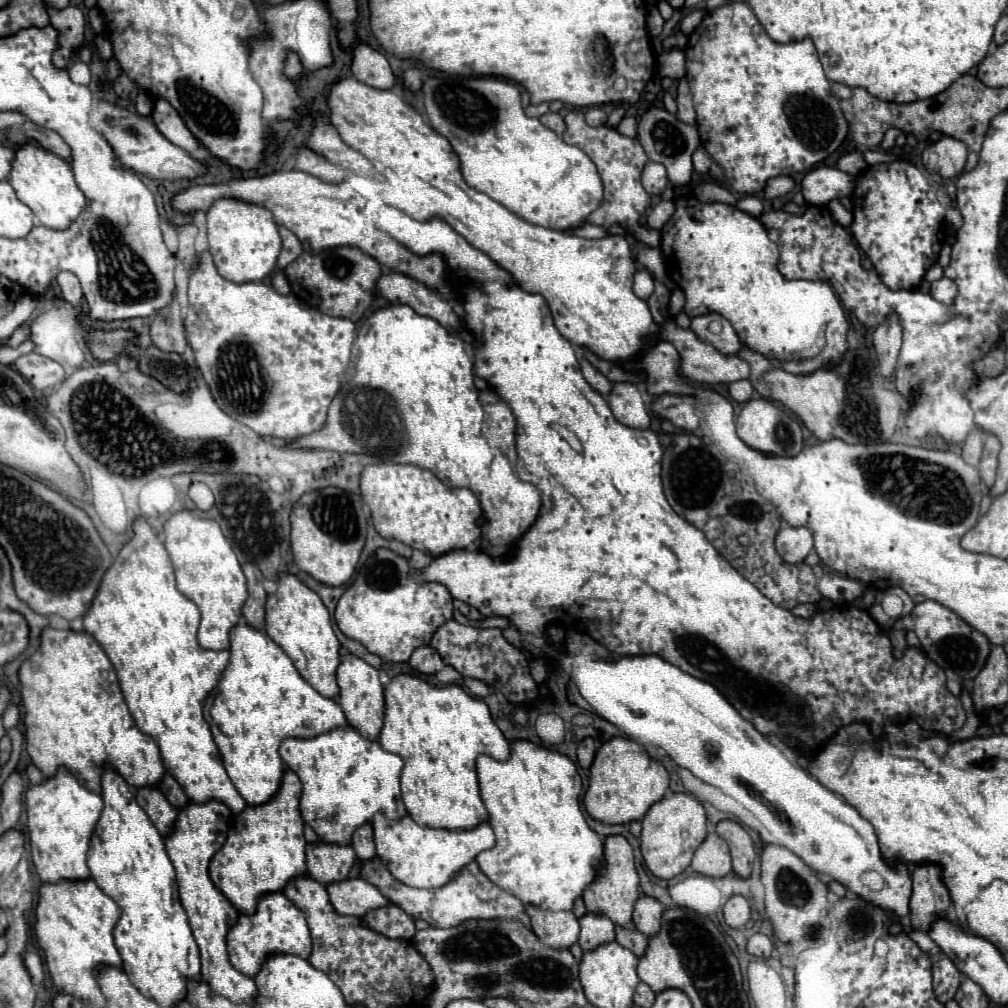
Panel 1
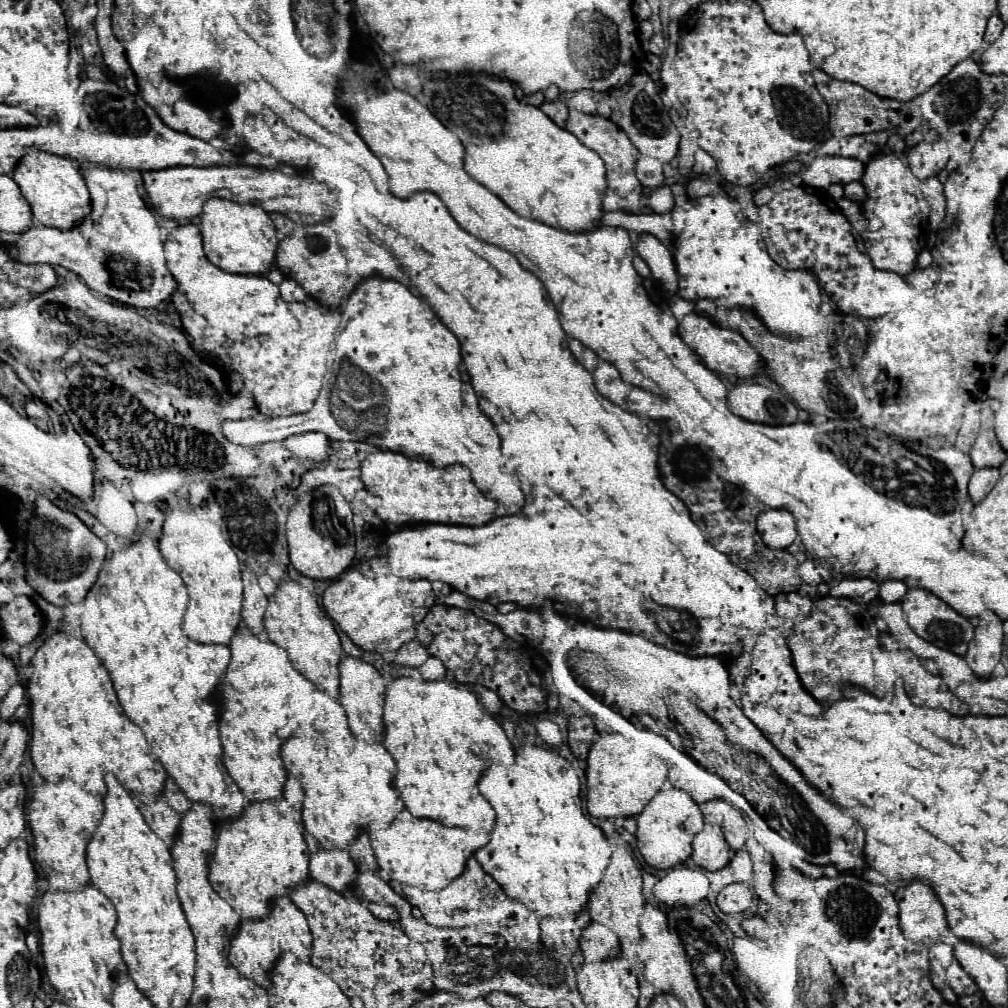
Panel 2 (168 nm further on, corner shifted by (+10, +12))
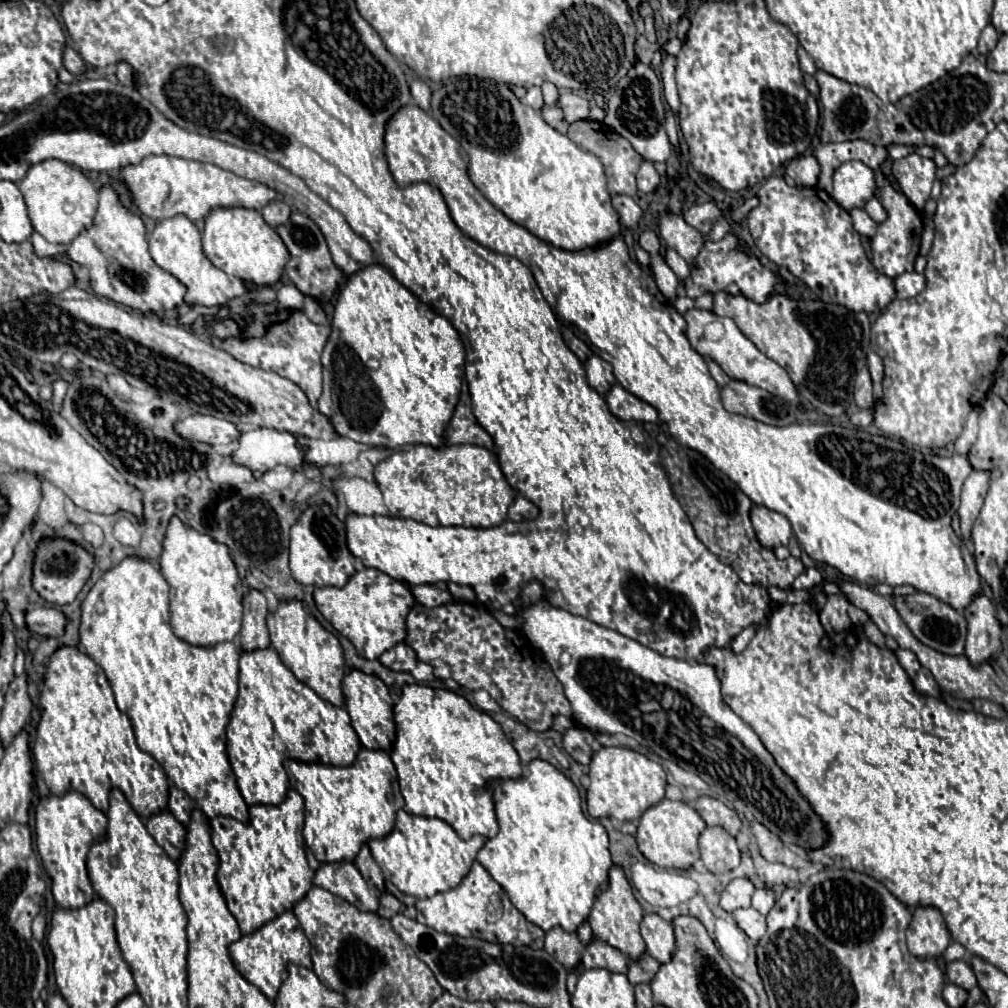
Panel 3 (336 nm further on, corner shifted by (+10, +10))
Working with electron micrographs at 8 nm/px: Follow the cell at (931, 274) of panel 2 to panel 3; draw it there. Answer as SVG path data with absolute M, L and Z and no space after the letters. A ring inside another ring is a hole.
M905 272L897 276L893 282L895 282L897 298L913 298L925 288L925 276L917 272Z

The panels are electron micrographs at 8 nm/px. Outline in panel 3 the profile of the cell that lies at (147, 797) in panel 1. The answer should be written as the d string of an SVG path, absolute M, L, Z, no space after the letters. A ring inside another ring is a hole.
M169 812L151 816L145 822L145 826L149 834L155 838L155 842L167 852L167 856L177 862L185 850L185 834L187 834L185 826L181 826Z

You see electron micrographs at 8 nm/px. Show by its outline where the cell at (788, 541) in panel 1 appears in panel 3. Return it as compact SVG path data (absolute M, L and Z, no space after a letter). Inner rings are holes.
M753 506L751 508L751 524L755 528L755 536L765 548L775 548L775 546L787 546L793 530L789 520L773 512L765 506Z

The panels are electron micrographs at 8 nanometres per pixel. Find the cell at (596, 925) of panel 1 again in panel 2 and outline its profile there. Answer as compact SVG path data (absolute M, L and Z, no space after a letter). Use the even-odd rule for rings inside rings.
M589 920L581 928L577 946L583 950L587 960L595 960L595 958L607 956L611 950L617 948L617 934L609 926Z

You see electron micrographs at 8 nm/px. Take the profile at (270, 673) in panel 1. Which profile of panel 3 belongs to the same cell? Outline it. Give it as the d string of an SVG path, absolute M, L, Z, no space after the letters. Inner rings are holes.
M273 648L241 652L239 660L239 696L231 712L227 726L227 754L231 768L237 776L237 786L249 806L265 804L279 806L289 790L287 772L283 768L285 760L299 760L309 764L327 764L327 766L351 766L361 750L357 732L351 726L351 718L345 708L337 708L321 700L309 686L299 682L293 672L281 662Z

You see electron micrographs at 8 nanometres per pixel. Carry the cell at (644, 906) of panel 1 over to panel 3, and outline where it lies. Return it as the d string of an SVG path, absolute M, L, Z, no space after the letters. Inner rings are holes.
M645 914L643 922L641 922L641 934L647 944L647 952L659 964L667 964L675 952L673 926L657 914Z

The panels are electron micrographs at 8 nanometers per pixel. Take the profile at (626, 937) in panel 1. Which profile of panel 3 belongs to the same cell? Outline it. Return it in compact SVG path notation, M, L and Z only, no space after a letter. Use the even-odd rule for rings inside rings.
M645 954L637 962L629 960L629 974L627 974L627 978L629 978L629 982L633 986L637 986L637 984L651 984L651 980L657 974L657 970L659 970L659 962L655 958L651 958L649 954Z

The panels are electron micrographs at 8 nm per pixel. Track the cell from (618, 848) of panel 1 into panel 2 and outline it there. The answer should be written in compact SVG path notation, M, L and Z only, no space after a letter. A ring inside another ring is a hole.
M617 846L615 852L611 854L611 862L609 862L601 882L595 884L593 888L589 888L587 900L585 900L585 910L591 914L593 920L603 922L609 928L613 928L617 932L617 936L635 938L639 934L637 918L641 916L643 902L645 902L645 898L641 894L641 874L635 868L627 848L625 846Z

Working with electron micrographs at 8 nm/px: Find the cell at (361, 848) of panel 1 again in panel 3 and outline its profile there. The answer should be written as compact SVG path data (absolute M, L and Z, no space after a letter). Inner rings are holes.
M363 846L361 852L357 854L355 866L357 866L357 870L361 872L361 876L367 880L367 884L371 888L377 888L379 892L385 892L385 880L383 880L383 874L381 874L381 868L373 860L373 856L371 856L367 846Z

